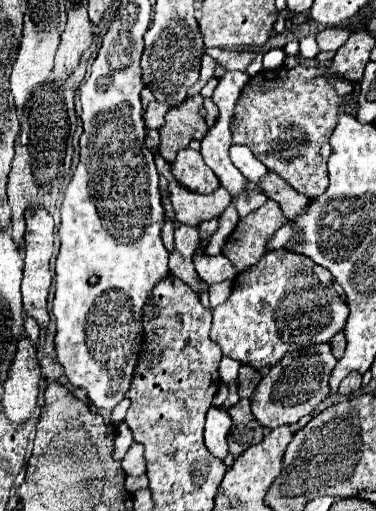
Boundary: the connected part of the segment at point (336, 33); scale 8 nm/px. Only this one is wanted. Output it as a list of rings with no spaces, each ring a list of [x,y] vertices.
[[[325,28],[317,34],[317,44],[321,50],[337,50],[341,48],[349,36],[353,34],[353,30],[345,30],[345,28]]]

